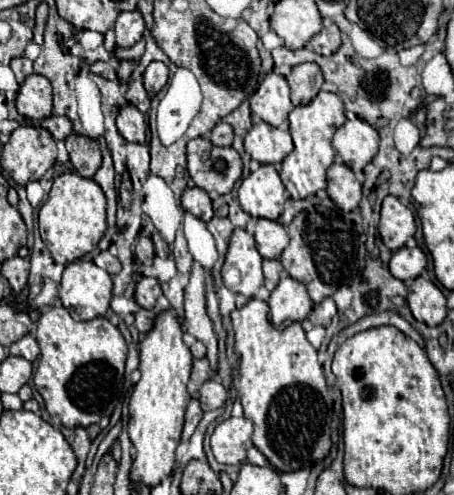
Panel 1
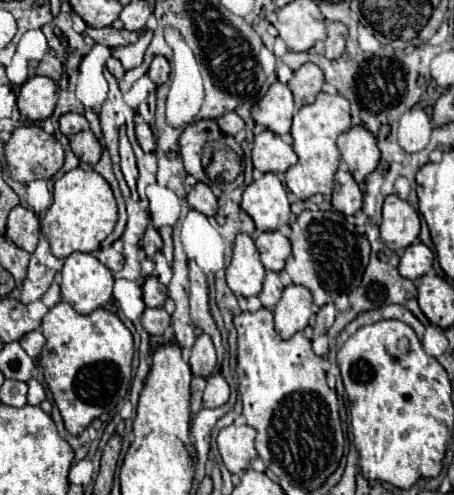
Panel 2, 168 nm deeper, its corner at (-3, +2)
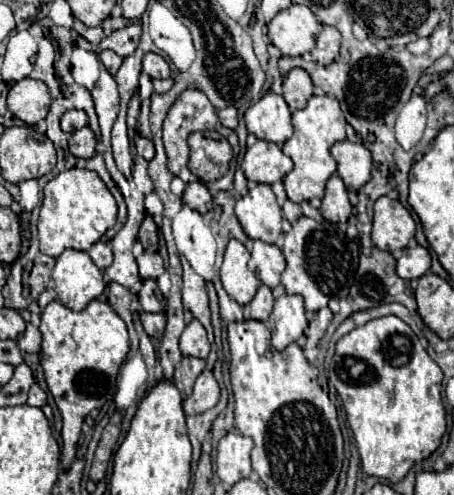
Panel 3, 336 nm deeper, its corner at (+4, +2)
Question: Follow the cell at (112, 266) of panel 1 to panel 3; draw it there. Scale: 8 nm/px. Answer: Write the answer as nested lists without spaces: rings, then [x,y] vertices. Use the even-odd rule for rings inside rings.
[[[98,241],[98,243],[94,243],[94,245],[90,247],[88,255],[90,255],[92,261],[96,263],[96,267],[104,271],[106,267],[112,265],[112,257],[114,257],[112,243],[110,243],[110,241],[106,241],[106,243],[104,243],[104,241]]]

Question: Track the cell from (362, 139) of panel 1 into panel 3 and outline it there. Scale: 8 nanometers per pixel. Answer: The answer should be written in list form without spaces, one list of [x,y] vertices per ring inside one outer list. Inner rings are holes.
[[[348,139],[338,141],[332,145],[332,157],[338,163],[338,175],[348,189],[358,191],[370,179],[372,153],[364,147],[364,143],[352,143]]]

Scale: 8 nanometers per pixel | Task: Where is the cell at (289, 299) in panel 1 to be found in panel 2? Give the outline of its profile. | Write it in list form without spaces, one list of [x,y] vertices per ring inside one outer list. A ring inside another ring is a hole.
[[[301,285],[285,287],[279,305],[273,309],[275,331],[281,335],[281,339],[291,339],[297,331],[303,331],[309,325],[309,319],[313,315],[311,307],[313,299],[307,287]]]

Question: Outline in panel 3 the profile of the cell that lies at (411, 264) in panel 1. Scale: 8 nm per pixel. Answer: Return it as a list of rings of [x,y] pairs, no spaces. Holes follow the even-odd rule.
[[[416,243],[408,245],[396,263],[396,273],[408,281],[422,277],[428,269],[430,269],[430,253],[426,247],[420,247]]]

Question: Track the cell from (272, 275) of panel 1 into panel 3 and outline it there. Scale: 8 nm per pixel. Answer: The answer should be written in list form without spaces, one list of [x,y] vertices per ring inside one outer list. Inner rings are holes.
[[[260,285],[254,299],[250,301],[250,315],[252,319],[258,319],[258,321],[266,321],[268,315],[272,313],[272,307],[274,307],[274,295],[272,295],[272,289],[266,287],[266,285]]]

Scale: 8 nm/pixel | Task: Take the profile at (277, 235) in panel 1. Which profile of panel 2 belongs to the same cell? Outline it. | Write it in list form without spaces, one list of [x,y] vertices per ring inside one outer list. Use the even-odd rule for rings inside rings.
[[[279,231],[273,233],[261,233],[255,239],[257,251],[261,255],[261,263],[265,265],[265,269],[279,273],[285,267],[285,259],[291,253],[291,243],[285,235],[281,235]]]

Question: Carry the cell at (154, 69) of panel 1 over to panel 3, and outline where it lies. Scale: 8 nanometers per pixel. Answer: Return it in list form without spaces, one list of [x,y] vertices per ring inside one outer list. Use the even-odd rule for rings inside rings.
[[[146,53],[142,67],[144,67],[144,73],[150,75],[152,79],[166,79],[170,75],[168,63],[164,61],[164,57],[160,57],[156,53]]]

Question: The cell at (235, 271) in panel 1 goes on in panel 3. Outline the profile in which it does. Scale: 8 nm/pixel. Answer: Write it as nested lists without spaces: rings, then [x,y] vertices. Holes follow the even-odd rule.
[[[232,239],[224,253],[220,279],[224,291],[240,305],[248,305],[260,285],[260,279],[256,277],[254,271],[250,271],[248,261],[250,261],[248,249],[238,239]]]

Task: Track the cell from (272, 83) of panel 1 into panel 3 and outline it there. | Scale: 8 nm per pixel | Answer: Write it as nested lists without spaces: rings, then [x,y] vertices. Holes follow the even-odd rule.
[[[268,91],[258,103],[246,109],[244,123],[250,133],[254,133],[258,139],[272,141],[272,143],[284,143],[292,135],[292,123],[290,123],[290,109],[282,95]]]

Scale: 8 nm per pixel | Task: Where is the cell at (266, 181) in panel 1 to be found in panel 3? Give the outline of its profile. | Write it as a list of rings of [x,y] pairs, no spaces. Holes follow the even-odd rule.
[[[254,185],[242,199],[236,201],[234,211],[250,239],[274,243],[282,233],[282,215],[270,185]]]

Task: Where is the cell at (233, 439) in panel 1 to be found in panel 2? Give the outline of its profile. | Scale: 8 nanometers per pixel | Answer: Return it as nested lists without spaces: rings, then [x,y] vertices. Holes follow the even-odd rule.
[[[229,425],[219,433],[217,447],[223,465],[233,475],[241,475],[245,469],[249,469],[249,465],[257,457],[253,441],[255,441],[255,429],[251,429],[249,425]]]

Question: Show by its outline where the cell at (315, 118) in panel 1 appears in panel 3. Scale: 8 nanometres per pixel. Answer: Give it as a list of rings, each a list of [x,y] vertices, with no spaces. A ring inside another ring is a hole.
[[[312,95],[304,109],[292,113],[292,125],[294,125],[294,135],[282,145],[282,151],[294,161],[294,169],[284,177],[288,199],[294,203],[302,203],[312,197],[322,199],[324,185],[336,171],[336,161],[330,155],[330,147],[336,141],[346,139],[346,119],[344,113],[340,111],[338,99],[332,95],[322,95],[322,97]]]

